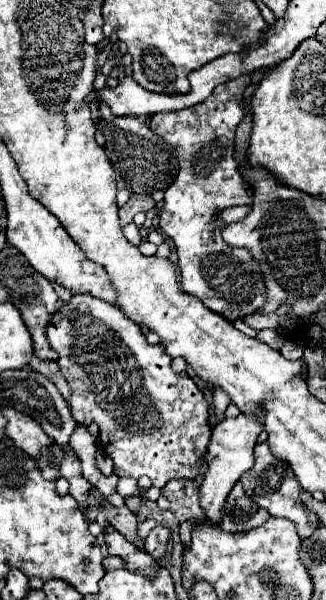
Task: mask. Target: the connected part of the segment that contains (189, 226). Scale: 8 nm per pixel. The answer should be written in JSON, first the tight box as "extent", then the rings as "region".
{"extent":[149,76,267,322],"region":[[[251,76],[225,82],[217,86],[205,102],[187,110],[155,114],[149,122],[151,130],[177,150],[181,166],[177,180],[165,190],[159,214],[159,226],[163,234],[175,242],[179,254],[181,288],[187,294],[197,296],[209,310],[221,314],[229,322],[255,314],[267,298],[263,274],[249,250],[239,250],[239,254],[221,254],[231,250],[231,246],[225,246],[221,236],[221,230],[227,224],[219,220],[219,214],[231,206],[251,204],[251,196],[243,186],[243,178],[233,158],[235,130],[245,116],[241,100],[249,84]]]}

